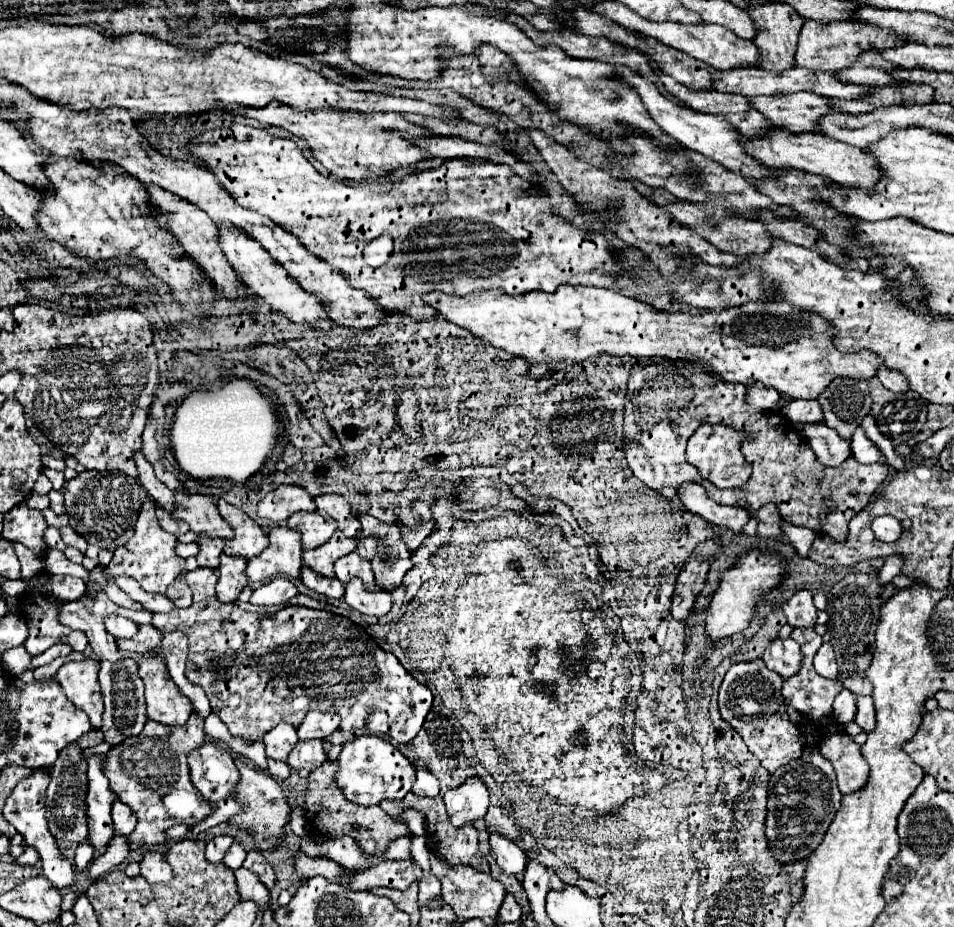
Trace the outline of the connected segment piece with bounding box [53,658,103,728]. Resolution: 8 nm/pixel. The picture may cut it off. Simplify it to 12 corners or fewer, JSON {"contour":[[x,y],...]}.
{"contour":[[99,660],[67,662],[53,676],[67,700],[101,728]]}

